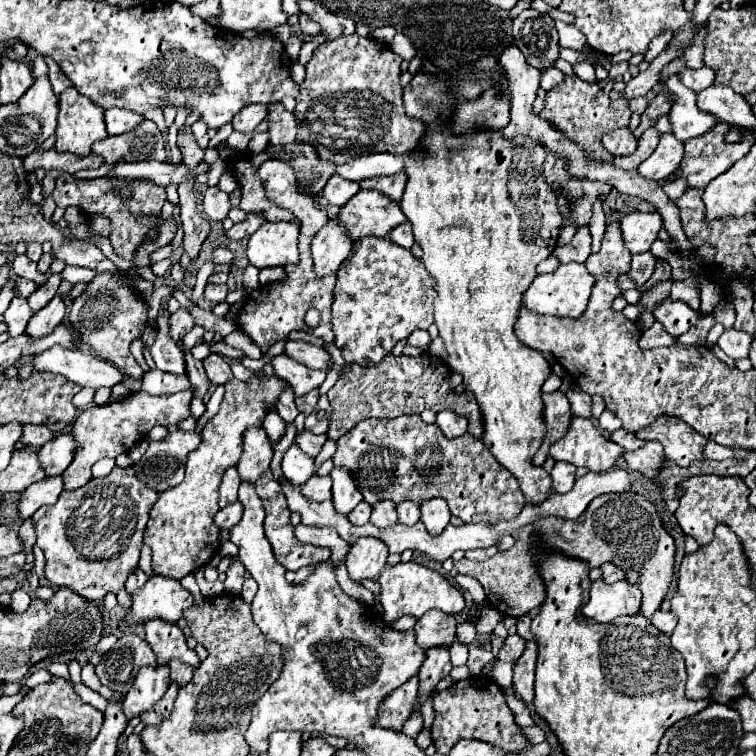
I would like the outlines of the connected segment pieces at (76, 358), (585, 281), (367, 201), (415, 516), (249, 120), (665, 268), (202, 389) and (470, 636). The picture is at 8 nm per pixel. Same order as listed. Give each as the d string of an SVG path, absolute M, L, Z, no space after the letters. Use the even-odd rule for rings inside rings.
M60 345L50 347L42 355L36 355L34 369L60 373L68 381L92 389L100 389L100 387L112 389L124 379L124 375L112 363L84 351L64 349Z
M566 263L566 265L560 265L552 273L538 275L532 281L532 285L526 289L526 293L522 295L522 305L534 313L578 319L586 309L586 303L588 303L594 283L596 283L596 279L594 279L594 275L588 273L584 263Z
M362 189L358 195L348 201L338 217L348 231L348 235L358 241L362 237L386 237L394 227L406 221L406 215L400 211L400 205L380 191Z
M400 501L396 505L396 513L398 513L398 521L404 523L404 525L412 525L412 523L418 523L420 521L420 511L418 511L418 505L414 501Z
M256 103L256 105L248 105L248 107L244 107L242 111L238 111L238 113L234 115L234 119L232 119L232 125L234 125L234 129L240 131L240 133L252 133L254 127L256 127L264 117L266 117L266 105Z
M658 258L655 271L651 278L643 286L639 287L638 290L641 293L644 293L648 291L655 283L668 279L671 279L671 267L666 261Z
M178 341L178 347L182 349L184 359L186 359L186 375L188 375L190 383L196 387L194 397L202 399L202 397L206 395L206 391L208 391L208 383L210 383L208 377L206 377L206 371L204 371L204 365L202 365L202 361L198 361L198 359L192 357L192 351L186 349L186 347L182 345L182 341Z
M460 623L456 637L458 637L458 641L460 641L462 645L470 645L470 643L476 639L476 629L474 629L474 625L470 625L470 623Z

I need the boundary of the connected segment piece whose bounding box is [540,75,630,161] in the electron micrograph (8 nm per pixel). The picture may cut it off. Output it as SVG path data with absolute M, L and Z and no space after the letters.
M566 75L560 85L552 87L546 93L546 107L540 111L540 115L544 115L544 119L552 119L552 123L556 123L556 127L564 135L568 135L570 139L576 139L580 147L584 147L590 155L602 161L612 161L612 155L602 147L600 137L608 131L628 127L628 121L630 121L630 109L628 109L626 97L610 101L608 95L604 95L604 91L600 89L598 81L588 83L578 79L576 75Z

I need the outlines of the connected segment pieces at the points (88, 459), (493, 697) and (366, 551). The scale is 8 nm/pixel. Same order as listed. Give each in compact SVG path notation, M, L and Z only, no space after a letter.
M180 391L174 395L144 395L144 393L134 393L130 397L126 397L124 401L118 403L108 403L108 405L94 405L86 411L82 411L78 415L78 419L72 425L72 433L76 437L78 449L76 449L76 457L70 463L70 467L62 473L64 479L64 489L78 489L82 485L86 485L92 479L92 465L102 459L102 457L118 457L120 453L130 451L130 447L134 447L138 441L142 441L148 431L154 425L176 425L180 421L184 421L186 417L190 417L188 405L190 405L192 393L190 391Z
M470 677L452 683L448 689L436 691L432 707L436 717L430 733L438 753L448 755L452 745L456 745L460 739L488 741L504 751L522 751L528 745L528 741L520 733L520 727L514 721L512 711L506 705L502 689L492 677Z
M360 537L350 545L350 553L346 555L346 569L350 577L360 583L360 579L374 579L386 565L388 545L376 537Z

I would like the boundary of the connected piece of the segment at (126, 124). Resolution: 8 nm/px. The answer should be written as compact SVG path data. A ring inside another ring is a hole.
M110 107L104 111L104 121L106 121L108 135L120 135L124 131L132 131L132 127L136 127L136 123L144 121L144 117L134 111L128 111L128 109Z

